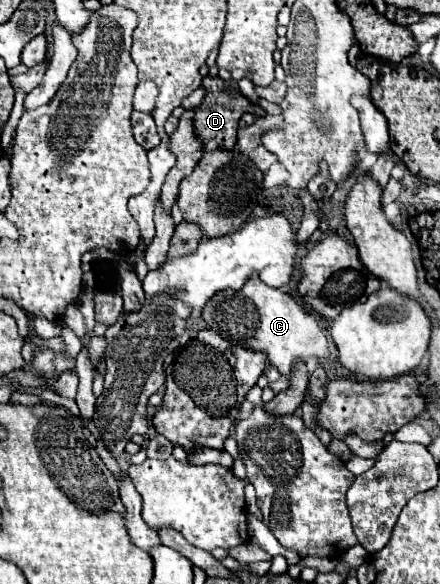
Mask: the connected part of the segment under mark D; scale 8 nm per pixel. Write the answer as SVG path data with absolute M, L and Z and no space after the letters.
M207 76L203 82L203 88L205 88L205 98L203 98L201 106L195 108L195 118L193 118L195 134L201 140L205 150L213 150L213 148L233 150L235 134L237 134L237 122L239 122L241 114L243 112L255 112L255 110L257 110L257 114L265 114L265 112L261 110L261 106L255 106L255 104L251 106L251 102L247 102L247 98L241 96L239 92L225 94L223 92L225 80L221 80L221 78L209 78Z

